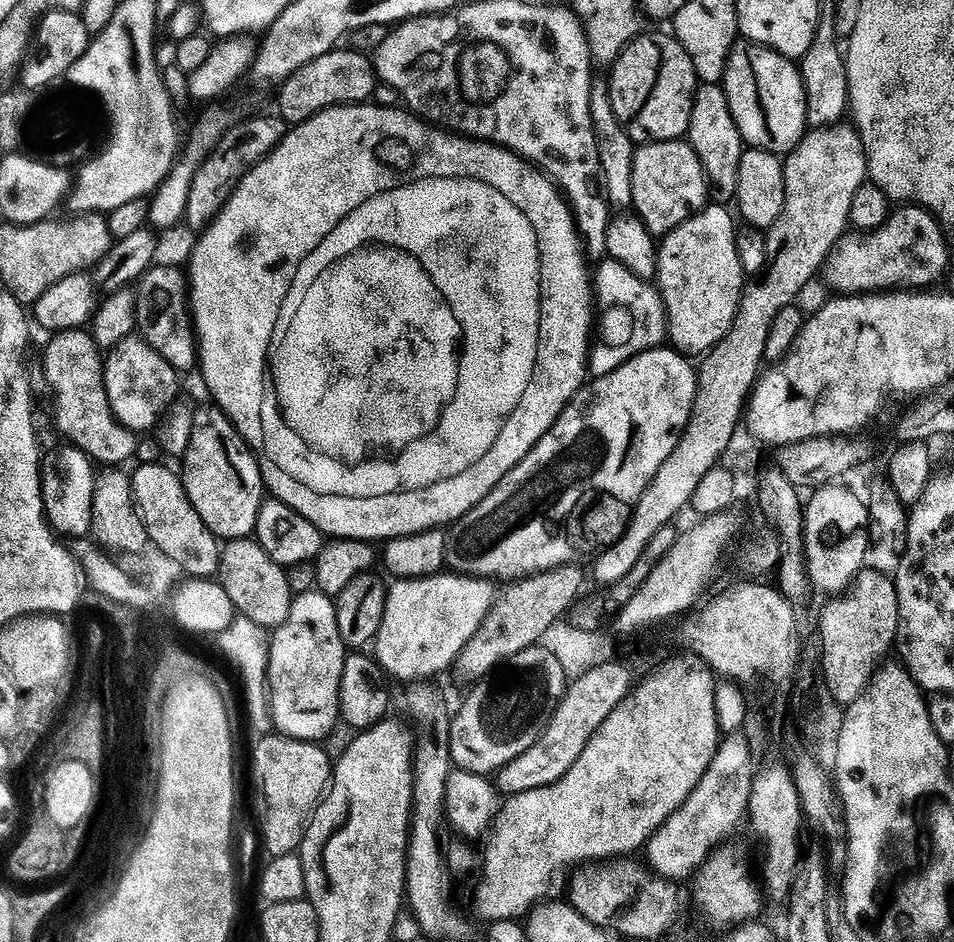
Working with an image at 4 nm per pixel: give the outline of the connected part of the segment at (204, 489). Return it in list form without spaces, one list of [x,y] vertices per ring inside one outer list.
[[[182,472],[184,489],[202,522],[221,541],[247,540],[256,531],[260,507],[266,499],[266,485],[263,472]]]

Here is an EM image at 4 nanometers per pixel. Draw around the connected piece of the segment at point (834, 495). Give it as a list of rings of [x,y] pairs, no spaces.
[[[828,484],[819,487],[806,510],[807,522],[804,525],[802,546],[808,565],[808,574],[813,589],[824,592],[826,596],[838,596],[852,587],[852,584],[864,567],[866,550],[870,538],[870,516],[867,501],[859,494],[848,490],[841,484]]]

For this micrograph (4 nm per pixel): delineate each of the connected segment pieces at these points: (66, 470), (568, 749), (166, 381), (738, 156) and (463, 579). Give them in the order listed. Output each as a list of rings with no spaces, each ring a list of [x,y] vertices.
[[[75,446],[63,447],[54,449],[49,456],[47,453],[42,460],[40,485],[44,494],[44,512],[49,524],[61,537],[84,538],[92,530],[92,511],[98,472],[92,457],[87,456],[82,449]]]
[[[573,683],[564,693],[564,700],[553,714],[548,728],[534,742],[534,746],[530,746],[526,754],[514,758],[514,762],[500,769],[499,791],[505,797],[511,798],[535,788],[545,788],[548,784],[561,780],[572,769],[574,762],[578,762],[582,750],[586,750],[593,734],[595,732],[592,731],[592,688],[588,688],[588,684]]]
[[[128,336],[107,353],[104,362],[104,385],[112,412],[131,432],[148,434],[157,427],[167,409],[177,399],[176,387],[179,386],[181,377],[154,345],[137,336]]]
[[[701,83],[697,87],[686,140],[702,162],[711,191],[715,195],[717,192],[721,196],[717,196],[721,201],[731,201],[738,190],[738,170],[746,145],[740,137],[740,131],[734,122],[734,114],[730,110],[730,102],[720,84]]]
[[[443,570],[433,576],[391,581],[385,616],[374,641],[374,659],[393,681],[415,682],[447,673],[489,619],[488,611],[498,600],[497,585],[475,574],[459,575]]]

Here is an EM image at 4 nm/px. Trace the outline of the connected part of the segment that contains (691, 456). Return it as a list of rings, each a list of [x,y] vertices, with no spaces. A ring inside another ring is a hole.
[[[848,122],[832,124],[829,128],[811,129],[804,139],[787,153],[784,160],[784,177],[786,178],[784,209],[776,225],[767,233],[768,267],[745,287],[744,297],[740,300],[740,309],[734,318],[734,326],[730,326],[726,338],[722,338],[722,342],[718,342],[718,346],[714,346],[711,352],[703,357],[704,365],[699,365],[698,368],[696,404],[692,407],[692,417],[686,430],[680,436],[674,454],[666,458],[666,462],[652,479],[652,485],[644,491],[644,495],[633,507],[634,514],[632,518],[629,517],[623,537],[615,546],[605,549],[595,559],[596,564],[594,574],[592,570],[592,576],[593,579],[595,576],[602,584],[614,586],[634,568],[658,530],[671,525],[676,520],[675,516],[684,507],[687,509],[691,505],[698,484],[702,482],[708,471],[721,463],[731,438],[741,427],[747,400],[761,375],[760,363],[765,363],[766,360],[766,342],[770,338],[774,318],[778,318],[783,308],[793,307],[797,303],[796,299],[803,294],[804,287],[819,272],[821,275],[826,261],[833,255],[834,249],[839,245],[845,233],[849,231],[850,206],[854,202],[854,194],[858,194],[860,187],[869,179],[868,159],[864,153],[864,143],[859,132]]]

